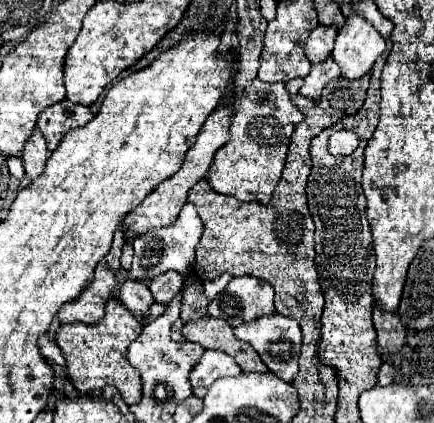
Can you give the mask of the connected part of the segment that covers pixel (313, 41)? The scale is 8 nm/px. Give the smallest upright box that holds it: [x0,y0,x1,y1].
[306,26,336,64]

